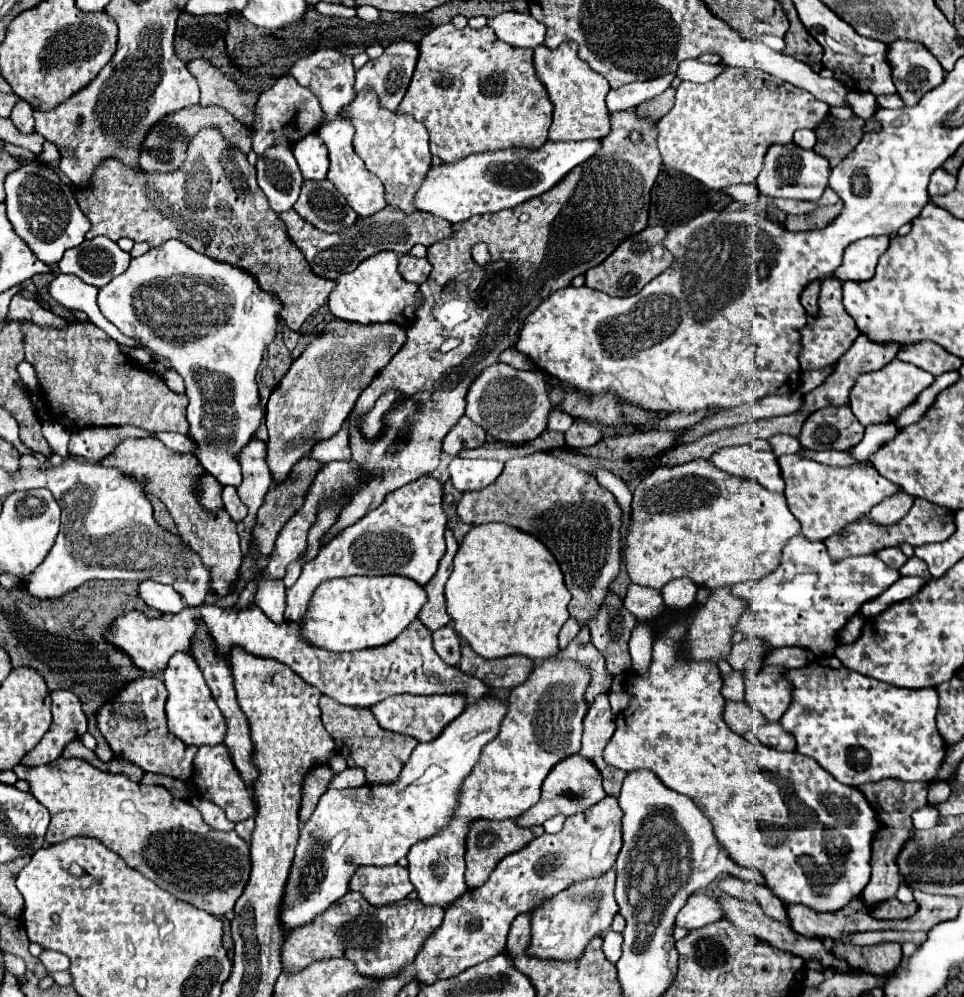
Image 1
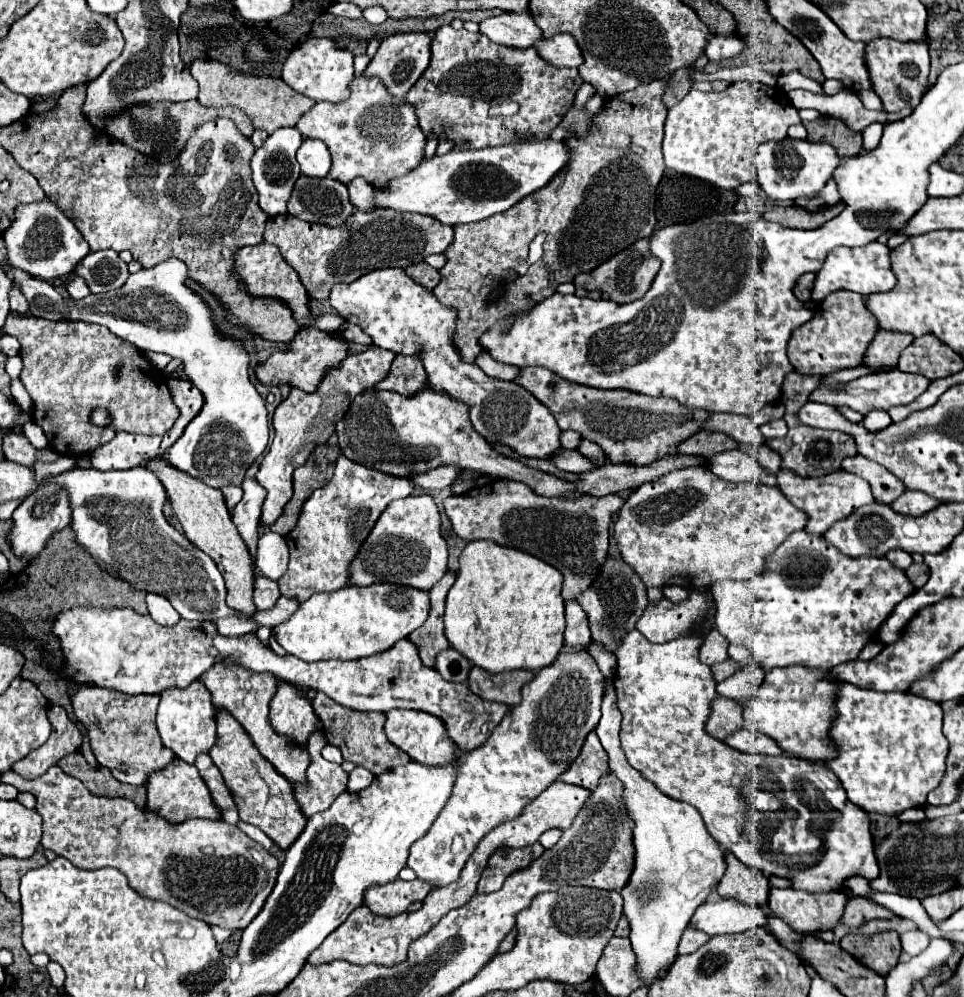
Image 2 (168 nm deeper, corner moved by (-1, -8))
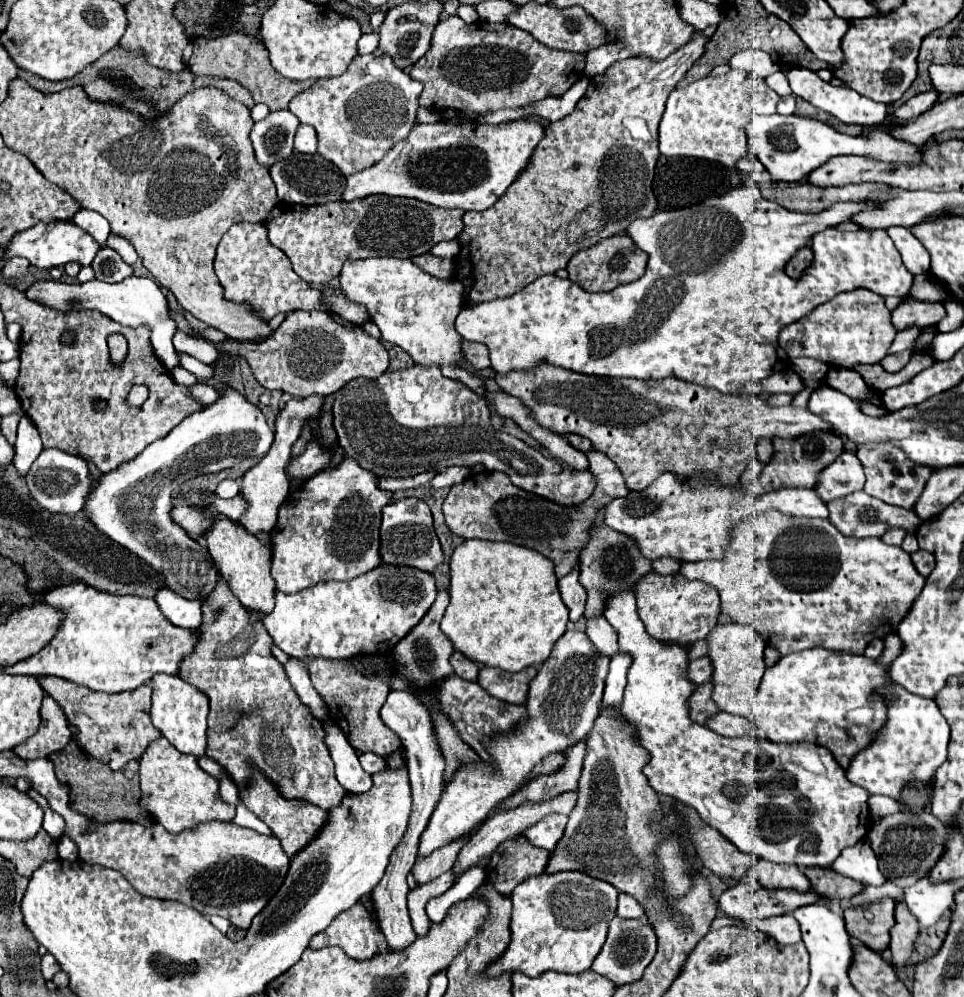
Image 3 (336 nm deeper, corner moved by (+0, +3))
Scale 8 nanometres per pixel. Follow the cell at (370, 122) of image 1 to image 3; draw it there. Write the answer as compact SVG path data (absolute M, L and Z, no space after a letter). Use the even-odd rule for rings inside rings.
M357 54L351 60L345 74L337 78L317 80L309 90L297 94L297 98L289 102L289 110L299 118L301 124L309 124L315 128L317 138L319 138L319 154L325 160L333 162L343 172L343 176L349 176L365 168L371 168L391 150L391 146L403 142L409 136L409 132L415 126L415 116L419 108L417 98L421 90L423 90L421 82L409 78L405 70L399 70L389 56L385 54L359 56Z

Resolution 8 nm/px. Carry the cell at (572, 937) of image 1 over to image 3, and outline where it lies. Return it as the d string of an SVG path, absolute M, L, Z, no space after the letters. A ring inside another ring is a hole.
M557 872L527 878L511 892L511 944L501 958L489 964L485 974L497 978L507 972L539 976L547 970L565 974L589 970L605 944L609 922L615 918L617 896L619 892L609 882L583 872Z

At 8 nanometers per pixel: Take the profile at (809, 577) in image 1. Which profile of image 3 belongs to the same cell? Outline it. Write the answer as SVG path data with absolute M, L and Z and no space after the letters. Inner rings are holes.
M777 512L745 518L735 526L723 560L685 562L679 574L717 588L721 596L721 614L737 624L753 626L765 644L775 648L781 656L815 646L829 652L863 654L873 638L897 632L897 622L907 614L913 598L925 584L925 578L911 566L909 554L899 546L887 546L879 538L843 536L825 518L787 518Z

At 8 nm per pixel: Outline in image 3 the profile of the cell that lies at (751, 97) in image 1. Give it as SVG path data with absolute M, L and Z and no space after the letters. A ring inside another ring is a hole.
M729 70L719 78L701 78L669 94L659 124L659 150L665 156L701 158L733 168L747 152L747 124L757 114L775 114L781 96L751 72Z

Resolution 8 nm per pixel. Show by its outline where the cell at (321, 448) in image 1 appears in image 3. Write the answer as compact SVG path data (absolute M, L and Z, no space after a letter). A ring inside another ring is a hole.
M345 458L339 466L319 472L289 494L271 532L275 542L271 576L283 594L295 594L321 580L351 580L381 564L379 512L391 502L393 492L381 490L377 480L353 458Z

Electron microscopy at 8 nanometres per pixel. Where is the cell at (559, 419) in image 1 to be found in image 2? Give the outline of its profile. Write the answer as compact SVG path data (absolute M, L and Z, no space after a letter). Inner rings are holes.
M562 431L562 437L560 437L560 441L562 441L562 447L564 449L578 449L578 445L580 445L580 435L578 433L574 433L574 431Z

